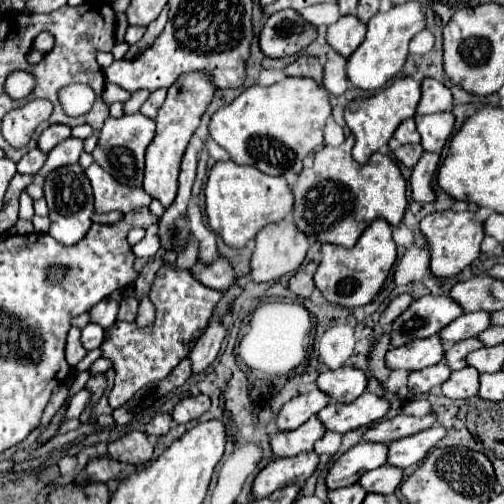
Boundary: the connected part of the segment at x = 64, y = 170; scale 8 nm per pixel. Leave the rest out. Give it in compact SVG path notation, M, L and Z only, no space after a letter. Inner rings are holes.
M72 163L72 165L64 165L48 173L44 179L44 197L48 201L50 221L52 221L50 235L62 245L78 243L88 231L88 227L92 225L90 217L94 213L94 195L92 195L92 187L84 169L78 163Z

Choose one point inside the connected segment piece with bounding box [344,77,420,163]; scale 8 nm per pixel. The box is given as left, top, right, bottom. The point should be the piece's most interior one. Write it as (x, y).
(372, 121)

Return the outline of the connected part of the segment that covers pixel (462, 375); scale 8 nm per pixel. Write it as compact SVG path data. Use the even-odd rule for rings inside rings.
M472 367L452 371L450 379L442 383L442 395L450 399L474 397L478 393L478 377L478 371L472 371Z

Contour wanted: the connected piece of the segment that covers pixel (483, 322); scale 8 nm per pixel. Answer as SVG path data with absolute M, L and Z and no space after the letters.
M484 311L466 313L466 315L460 315L458 319L454 319L452 323L448 323L438 333L438 337L442 339L444 345L452 345L456 341L476 337L480 331L488 329L488 325L490 325L490 313L484 313Z

